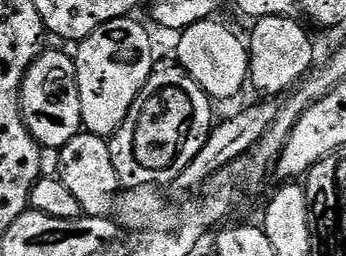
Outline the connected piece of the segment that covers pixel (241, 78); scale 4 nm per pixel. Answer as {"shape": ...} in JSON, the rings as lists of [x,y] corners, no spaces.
{"shape":[[[208,20],[191,24],[180,31],[177,42],[176,61],[205,89],[210,99],[233,98],[241,90],[241,85],[249,82],[249,51],[246,43],[241,42],[218,20]]]}

